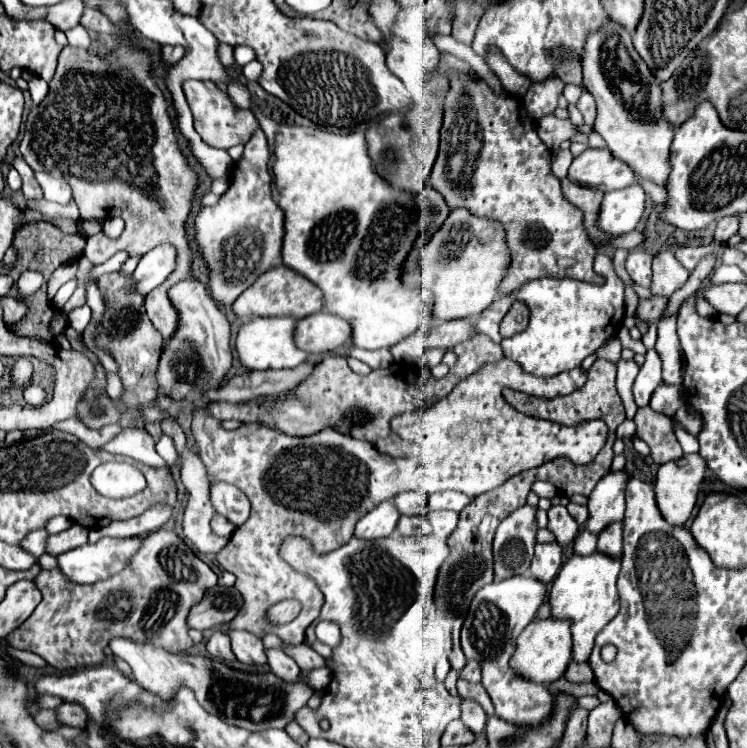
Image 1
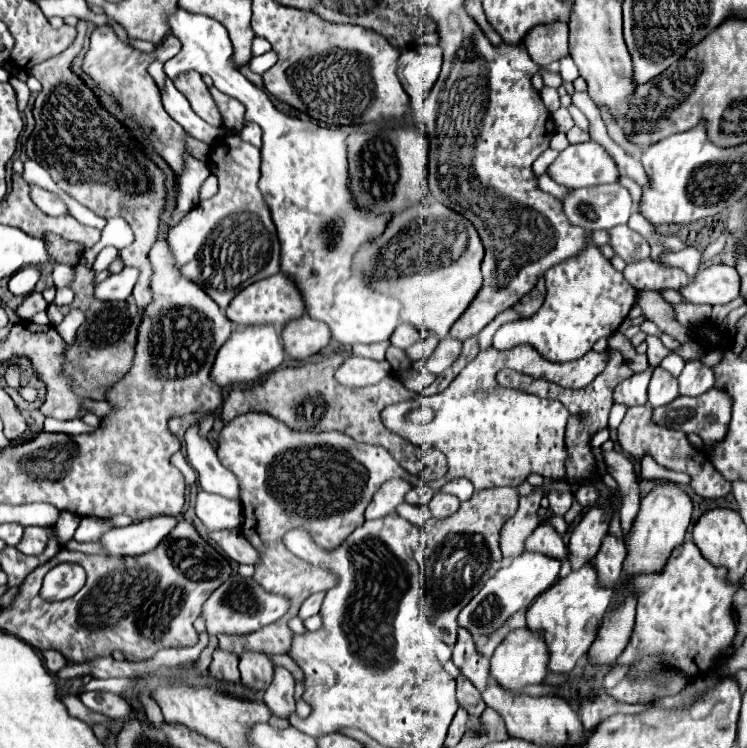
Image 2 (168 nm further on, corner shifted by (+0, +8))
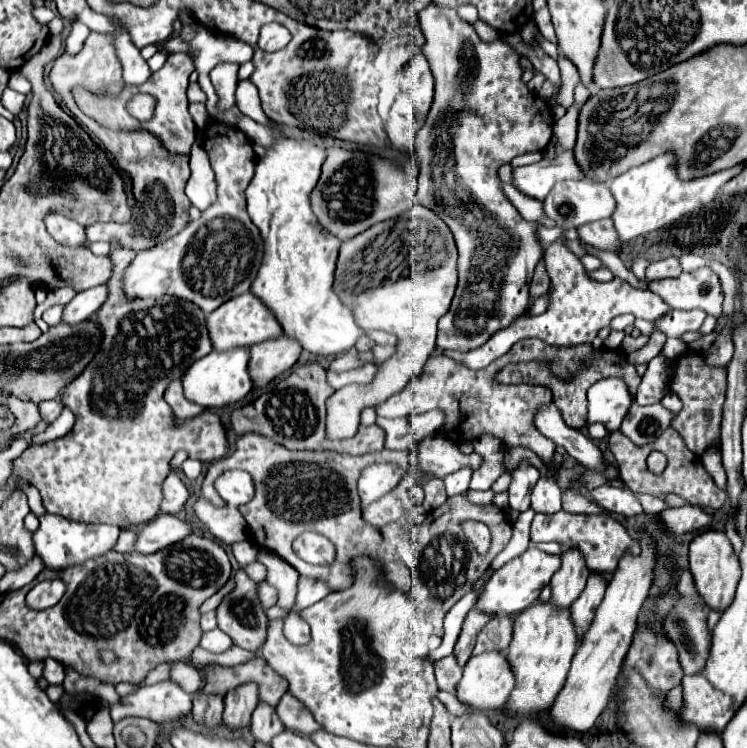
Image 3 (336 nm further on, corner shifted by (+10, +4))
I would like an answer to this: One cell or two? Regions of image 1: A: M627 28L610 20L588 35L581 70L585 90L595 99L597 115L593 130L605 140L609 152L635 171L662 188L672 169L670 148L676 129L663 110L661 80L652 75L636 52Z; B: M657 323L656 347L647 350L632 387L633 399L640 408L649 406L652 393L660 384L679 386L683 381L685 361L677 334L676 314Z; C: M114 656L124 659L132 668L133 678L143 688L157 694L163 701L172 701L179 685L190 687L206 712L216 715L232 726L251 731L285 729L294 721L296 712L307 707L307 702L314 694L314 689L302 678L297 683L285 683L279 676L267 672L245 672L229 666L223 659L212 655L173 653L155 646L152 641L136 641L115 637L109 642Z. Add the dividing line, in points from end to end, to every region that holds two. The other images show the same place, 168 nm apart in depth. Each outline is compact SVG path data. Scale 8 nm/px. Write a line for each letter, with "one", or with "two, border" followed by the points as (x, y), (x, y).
A: one
B: two, border (655, 349), (661, 363), (660, 374), (663, 382)
C: one

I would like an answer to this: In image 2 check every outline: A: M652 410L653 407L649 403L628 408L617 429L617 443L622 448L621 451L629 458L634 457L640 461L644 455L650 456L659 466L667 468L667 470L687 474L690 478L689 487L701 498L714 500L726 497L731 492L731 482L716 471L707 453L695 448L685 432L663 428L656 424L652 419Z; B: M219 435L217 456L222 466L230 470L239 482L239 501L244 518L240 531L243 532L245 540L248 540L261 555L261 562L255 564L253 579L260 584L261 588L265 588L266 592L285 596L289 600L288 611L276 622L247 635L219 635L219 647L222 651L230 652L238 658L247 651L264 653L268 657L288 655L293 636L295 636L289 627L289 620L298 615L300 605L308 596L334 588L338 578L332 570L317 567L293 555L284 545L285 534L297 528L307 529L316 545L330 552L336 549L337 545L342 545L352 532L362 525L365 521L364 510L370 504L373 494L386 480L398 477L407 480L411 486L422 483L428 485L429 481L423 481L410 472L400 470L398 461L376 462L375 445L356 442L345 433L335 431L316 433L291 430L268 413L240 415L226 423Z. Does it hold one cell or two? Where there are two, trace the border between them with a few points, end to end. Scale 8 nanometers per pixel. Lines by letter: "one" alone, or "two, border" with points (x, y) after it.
A: one
B: one

